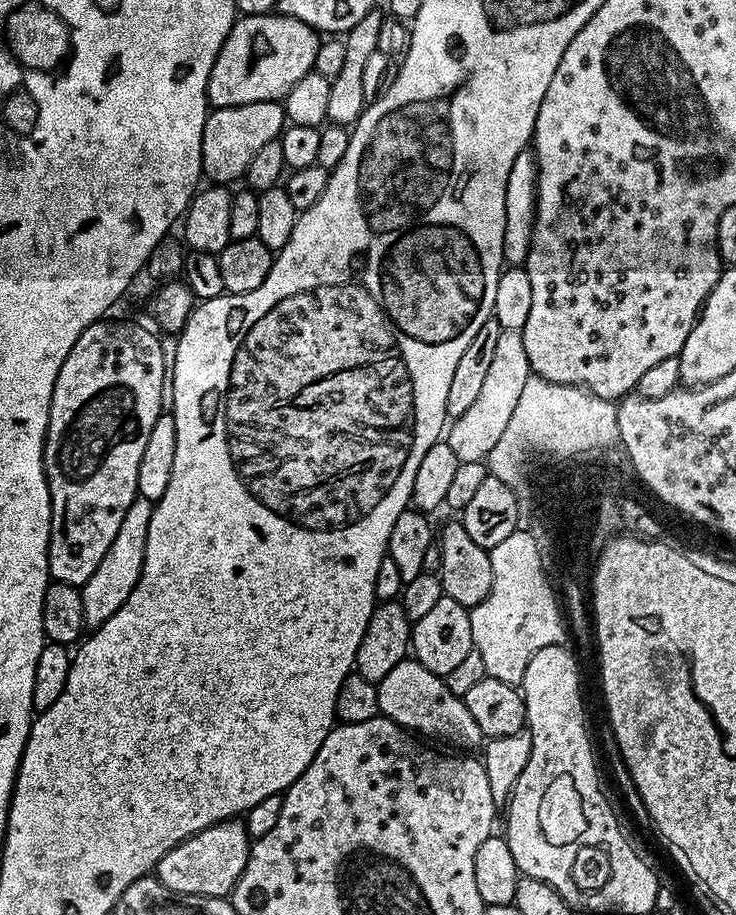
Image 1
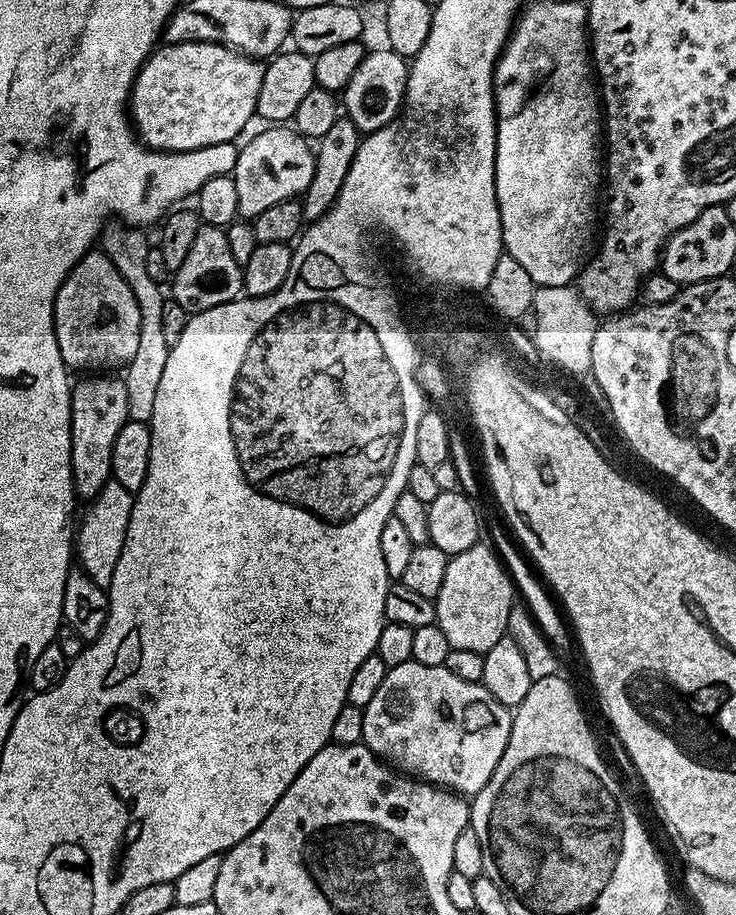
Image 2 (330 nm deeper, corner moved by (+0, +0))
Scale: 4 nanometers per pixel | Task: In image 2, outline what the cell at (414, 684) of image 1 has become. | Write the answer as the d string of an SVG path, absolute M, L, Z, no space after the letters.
M413 659L389 668L382 686L378 686L374 698L363 710L362 743L374 755L409 777L447 788L465 798L475 796L490 782L490 774L494 774L506 750L513 718L510 709L487 692L483 683L462 682L462 678L442 666L422 666Z

